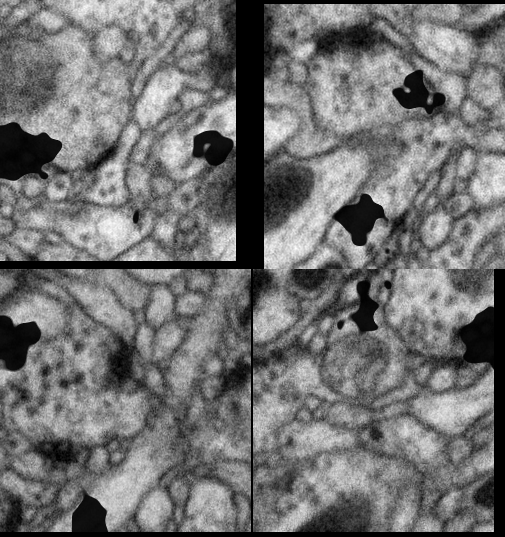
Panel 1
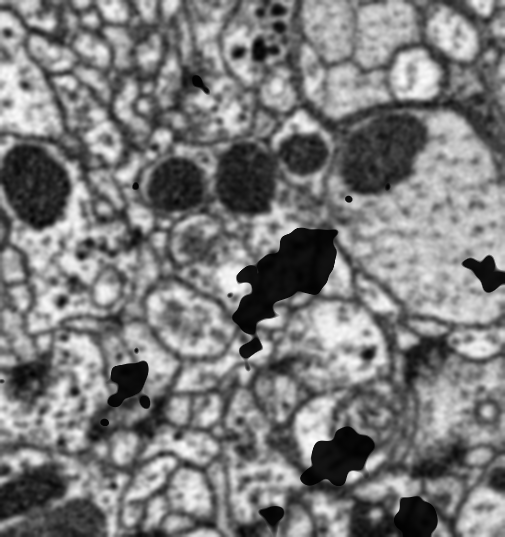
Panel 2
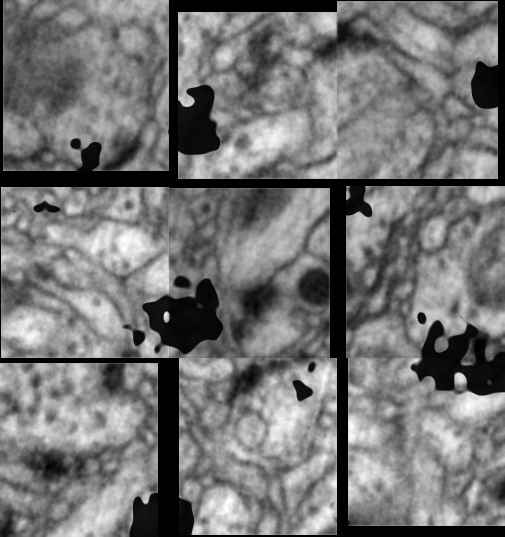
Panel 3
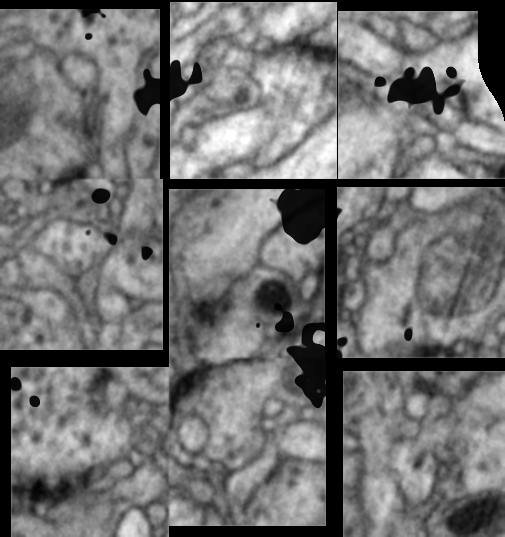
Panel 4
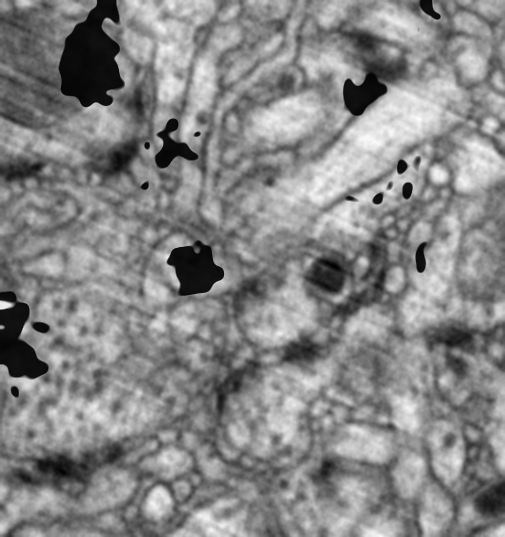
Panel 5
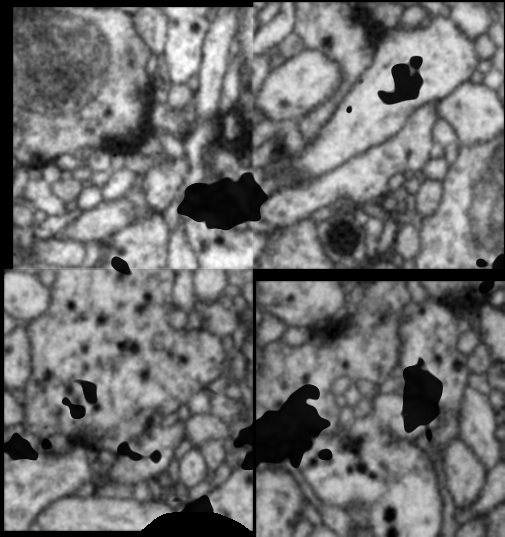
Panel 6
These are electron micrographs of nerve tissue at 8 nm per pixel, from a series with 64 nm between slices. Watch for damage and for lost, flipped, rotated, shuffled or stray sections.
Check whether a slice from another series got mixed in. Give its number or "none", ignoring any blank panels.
2

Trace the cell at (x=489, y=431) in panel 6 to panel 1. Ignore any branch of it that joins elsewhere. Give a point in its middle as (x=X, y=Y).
(x=403, y=437)

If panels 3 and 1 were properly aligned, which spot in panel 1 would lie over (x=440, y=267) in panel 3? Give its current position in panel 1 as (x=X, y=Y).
(x=442, y=263)

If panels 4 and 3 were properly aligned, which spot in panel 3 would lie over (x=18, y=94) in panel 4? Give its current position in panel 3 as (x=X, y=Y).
(x=74, y=60)

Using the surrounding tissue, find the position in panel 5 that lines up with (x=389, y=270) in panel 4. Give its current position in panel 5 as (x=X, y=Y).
(x=430, y=254)

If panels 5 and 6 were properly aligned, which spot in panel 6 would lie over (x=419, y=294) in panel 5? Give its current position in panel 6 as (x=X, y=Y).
(x=433, y=252)

